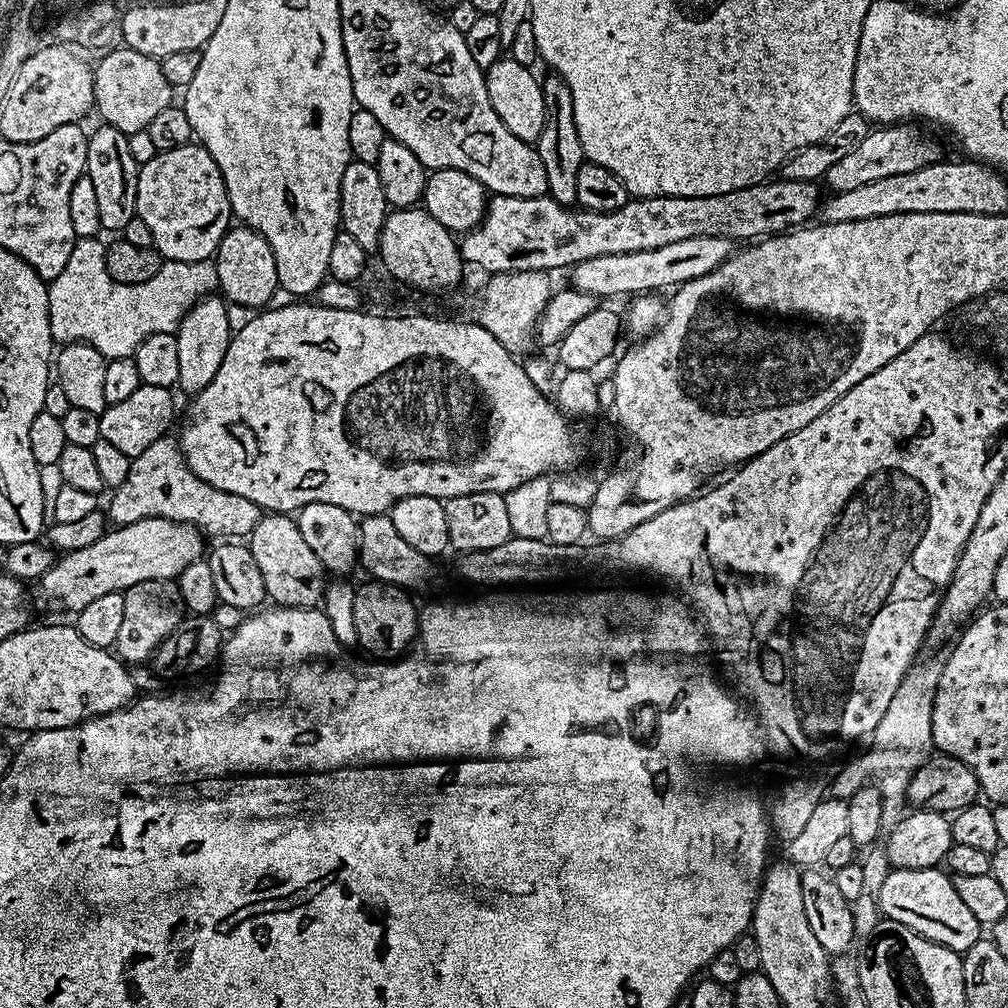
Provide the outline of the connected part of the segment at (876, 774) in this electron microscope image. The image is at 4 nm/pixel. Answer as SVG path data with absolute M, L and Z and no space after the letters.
M938 662L919 664L913 665L899 684L889 709L871 734L872 744L868 751L846 763L828 784L829 797L840 802L846 802L868 783L876 787L883 800L883 820L888 826L901 819L900 810L906 804L909 780L931 759L935 747L932 732L933 702L943 665Z

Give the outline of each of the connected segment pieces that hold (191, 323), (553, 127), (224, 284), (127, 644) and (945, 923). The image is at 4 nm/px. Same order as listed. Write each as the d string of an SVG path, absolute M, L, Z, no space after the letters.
M209 294L200 299L185 314L176 329L178 338L178 388L179 391L195 394L206 390L218 374L218 366L222 366L222 358L226 358L228 344L234 335L234 324L228 321L229 305L219 295Z
M545 75L542 80L542 102L546 102L546 122L534 147L542 158L542 166L546 166L547 195L554 197L559 204L572 206L576 204L578 194L578 170L586 161L582 142L578 142L578 126L574 122L574 102L570 86L566 86L560 76Z
M229 227L218 246L214 263L216 282L225 301L233 305L241 304L244 308L252 308L251 310L260 310L273 303L272 295L280 288L278 266L274 250L270 250L270 242L266 242L262 234L258 234L253 228Z
M171 580L138 582L138 586L128 588L124 597L126 611L114 645L114 652L125 664L140 666L151 661L156 647L176 629L178 622L184 619L186 609L180 597L179 583Z
M939 867L922 870L892 868L882 885L880 911L885 917L935 944L946 946L958 953L965 953L982 938L982 925L974 918L970 906L958 898L952 885L952 876Z

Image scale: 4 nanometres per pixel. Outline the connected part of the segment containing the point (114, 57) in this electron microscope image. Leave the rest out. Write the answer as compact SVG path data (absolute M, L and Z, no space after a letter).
M121 46L99 57L100 65L95 65L93 78L95 111L105 125L125 134L143 133L154 117L162 110L173 107L174 89L162 74L160 60L155 56L138 54L138 50Z

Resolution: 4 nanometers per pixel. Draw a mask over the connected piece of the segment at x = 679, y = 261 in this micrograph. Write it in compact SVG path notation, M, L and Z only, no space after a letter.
M699 236L698 238L682 238L682 242L669 242L667 246L658 246L656 250L636 250L634 254L602 254L598 258L586 258L571 269L571 287L582 290L586 294L594 294L597 298L604 296L628 296L635 298L641 294L656 294L659 288L675 289L690 282L694 278L702 278L710 270L718 267L727 256L734 251L733 241L725 236Z

